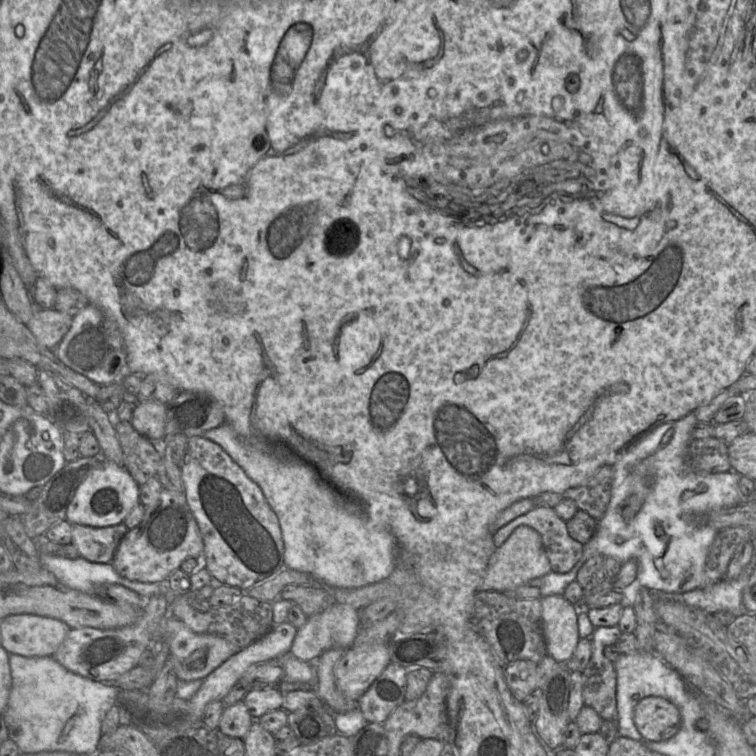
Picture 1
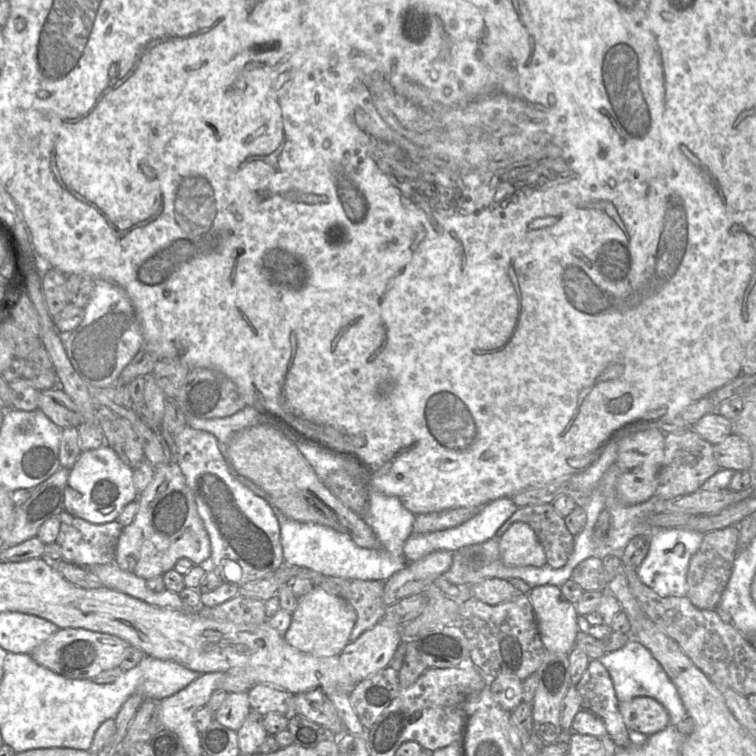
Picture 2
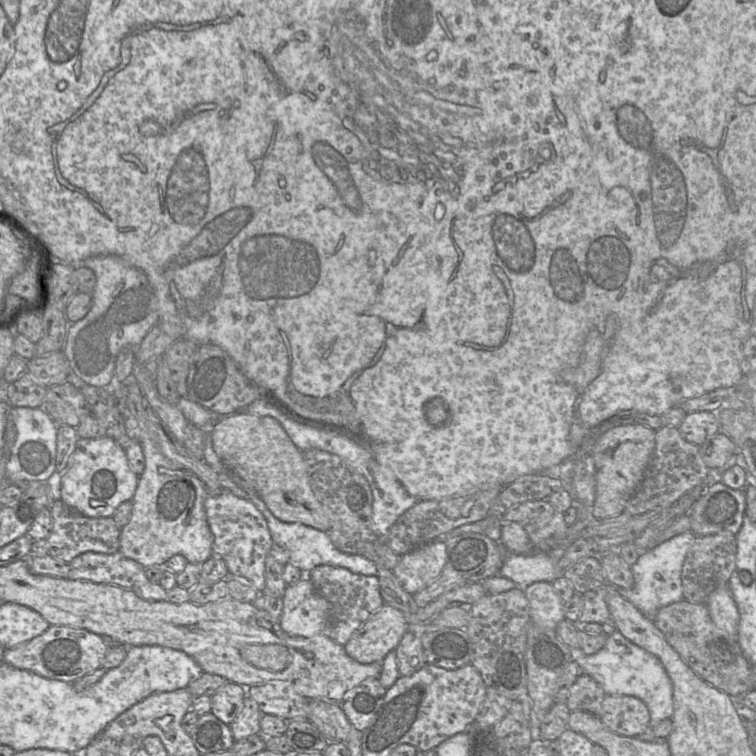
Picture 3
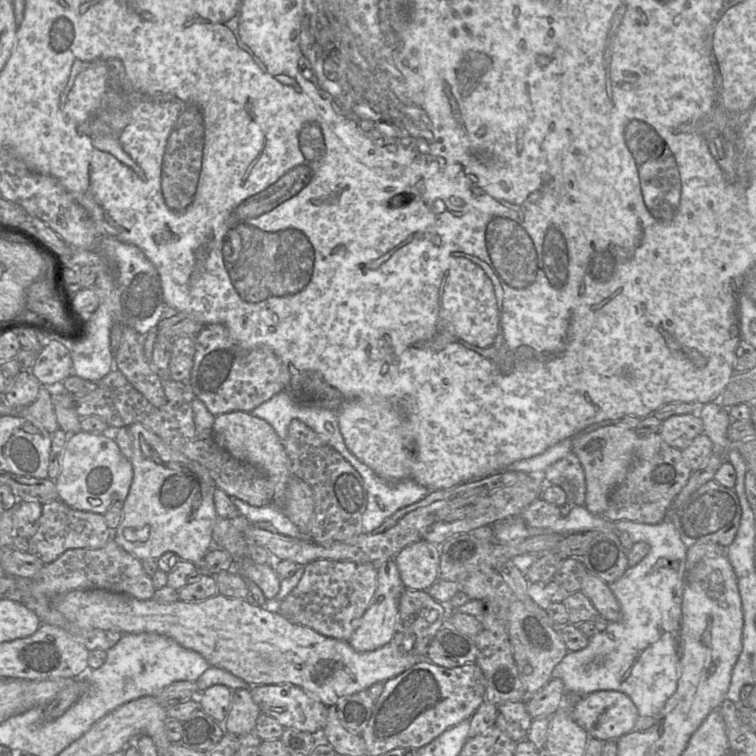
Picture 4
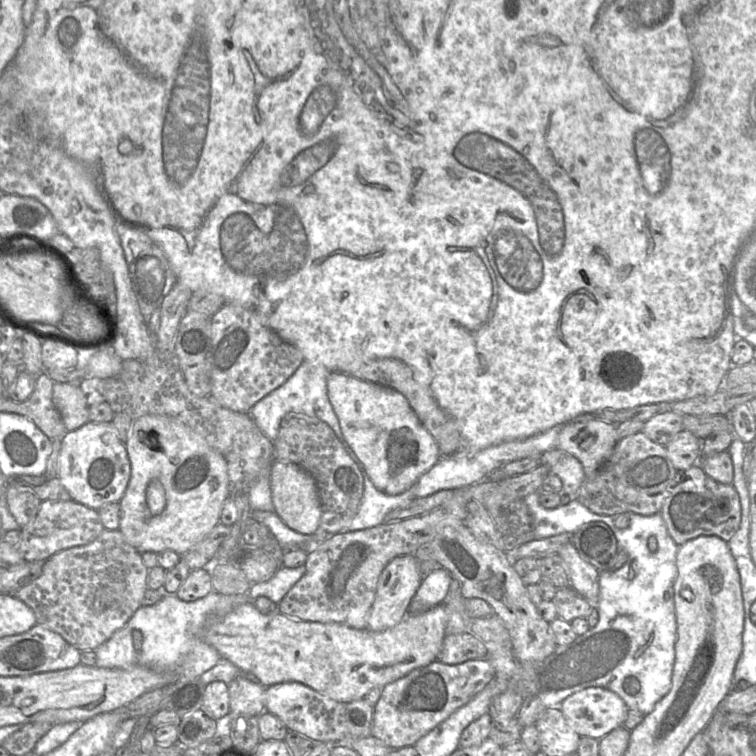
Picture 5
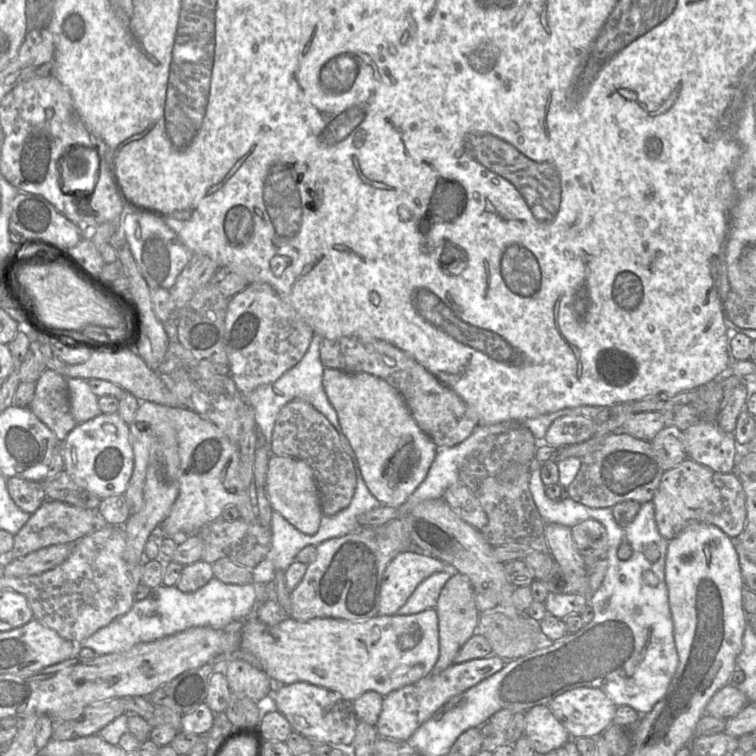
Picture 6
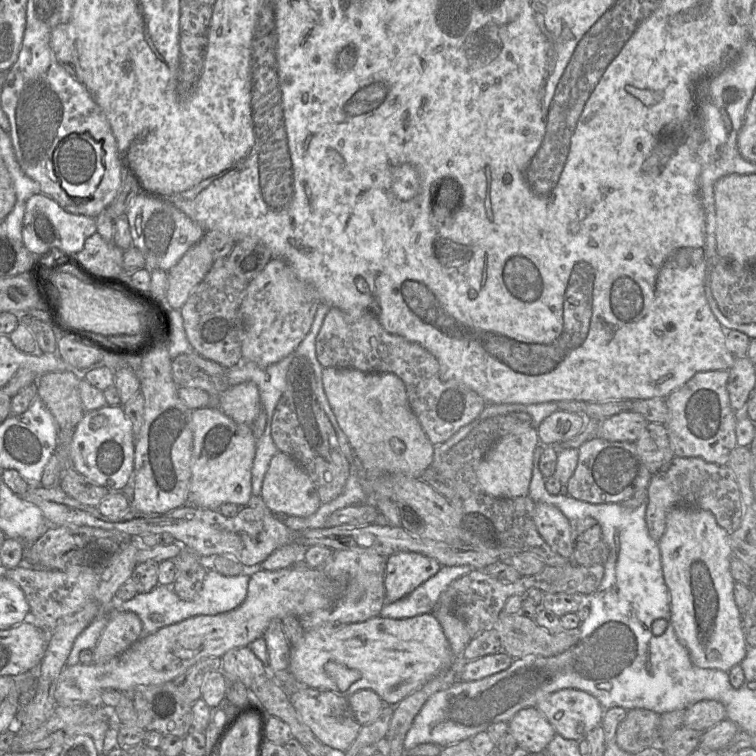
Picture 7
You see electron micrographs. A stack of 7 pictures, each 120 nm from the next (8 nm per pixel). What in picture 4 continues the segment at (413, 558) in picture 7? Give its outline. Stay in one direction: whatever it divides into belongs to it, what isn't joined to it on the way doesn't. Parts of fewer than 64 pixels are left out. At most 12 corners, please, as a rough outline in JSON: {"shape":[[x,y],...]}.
{"shape":[[395,557],[377,568],[377,587],[349,644],[389,643],[404,586]]}

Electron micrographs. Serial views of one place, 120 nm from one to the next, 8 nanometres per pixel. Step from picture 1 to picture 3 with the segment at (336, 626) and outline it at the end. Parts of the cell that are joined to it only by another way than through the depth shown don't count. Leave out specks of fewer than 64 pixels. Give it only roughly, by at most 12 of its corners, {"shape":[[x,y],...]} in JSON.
{"shape":[[308,579],[286,587],[280,625],[326,633],[330,605]]}

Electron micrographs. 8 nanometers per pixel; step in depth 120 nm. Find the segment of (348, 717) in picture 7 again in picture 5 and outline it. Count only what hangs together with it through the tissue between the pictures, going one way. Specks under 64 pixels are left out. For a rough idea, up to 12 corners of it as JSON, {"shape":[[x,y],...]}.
{"shape":[[301,682],[265,688],[264,707],[314,742],[347,736],[345,704]]}

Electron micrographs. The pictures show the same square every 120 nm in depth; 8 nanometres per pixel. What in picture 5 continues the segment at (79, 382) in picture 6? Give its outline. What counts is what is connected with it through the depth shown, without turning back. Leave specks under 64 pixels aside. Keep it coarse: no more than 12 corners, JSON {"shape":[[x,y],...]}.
{"shape":[[54,383],[53,403],[67,431],[89,422],[79,383]]}

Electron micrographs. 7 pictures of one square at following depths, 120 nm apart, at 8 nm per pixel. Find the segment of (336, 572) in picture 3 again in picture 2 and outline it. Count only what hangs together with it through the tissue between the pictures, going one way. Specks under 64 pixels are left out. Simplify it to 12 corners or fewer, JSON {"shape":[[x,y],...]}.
{"shape":[[334,580],[357,614],[349,642],[383,617],[384,582]]}

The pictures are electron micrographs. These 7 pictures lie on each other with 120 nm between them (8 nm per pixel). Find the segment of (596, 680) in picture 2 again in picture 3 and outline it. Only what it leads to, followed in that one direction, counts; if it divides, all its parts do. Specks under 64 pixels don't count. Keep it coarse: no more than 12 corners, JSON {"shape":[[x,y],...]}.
{"shape":[[581,673],[565,701],[598,716],[606,693]]}

